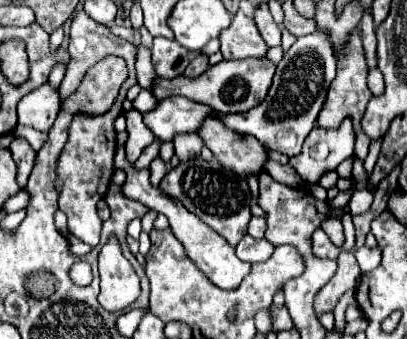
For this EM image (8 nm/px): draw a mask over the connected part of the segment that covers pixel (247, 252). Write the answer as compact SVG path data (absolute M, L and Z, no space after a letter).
M245 234L241 238L241 242L237 244L237 256L243 260L243 262L249 262L249 264L255 264L255 262L265 262L271 254L273 254L275 246L273 244L267 244L265 238L261 240L255 240L251 238L249 234Z

